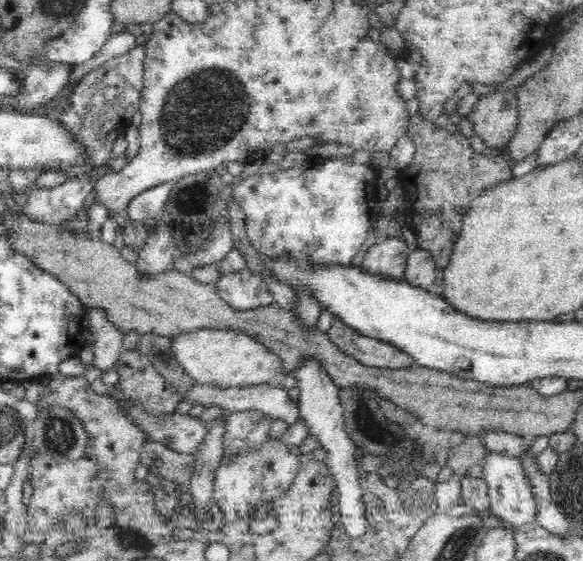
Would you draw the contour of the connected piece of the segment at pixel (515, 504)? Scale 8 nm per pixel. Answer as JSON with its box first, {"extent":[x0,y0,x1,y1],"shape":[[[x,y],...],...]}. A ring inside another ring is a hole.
{"extent":[482,450,535,525],"shape":[[[487,450],[484,454],[482,476],[489,492],[489,513],[496,515],[507,525],[528,524],[535,520],[534,501],[530,498],[530,486],[522,471],[518,457],[498,450]]]}

